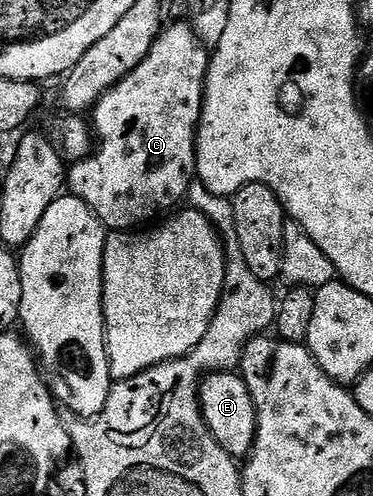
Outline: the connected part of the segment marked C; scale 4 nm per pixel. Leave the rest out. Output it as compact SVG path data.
M168 24L143 62L129 71L121 83L114 85L96 103L93 110L93 137L97 144L84 161L74 162L70 166L69 189L95 212L99 222L108 230L138 230L170 214L176 208L174 205L186 198L191 182L197 177L195 136L199 133L203 83L207 80L210 63L208 46L199 41L190 24Z

